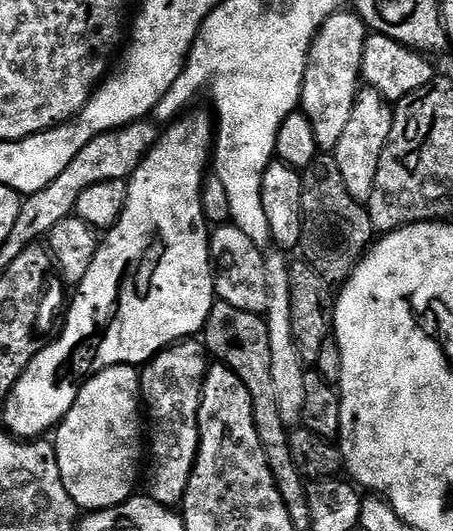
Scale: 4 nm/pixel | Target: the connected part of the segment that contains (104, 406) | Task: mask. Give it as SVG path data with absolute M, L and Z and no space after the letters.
M113 365L97 373L95 377L91 377L82 386L82 390L78 392L76 403L68 411L68 415L62 420L62 424L58 426L56 436L58 438L53 438L52 444L58 456L58 462L60 463L62 482L68 491L68 495L73 499L79 510L97 511L99 509L111 509L130 500L136 493L134 484L138 481L138 468L142 465L142 453L144 457L144 398L142 396L142 379L139 370L133 365Z

